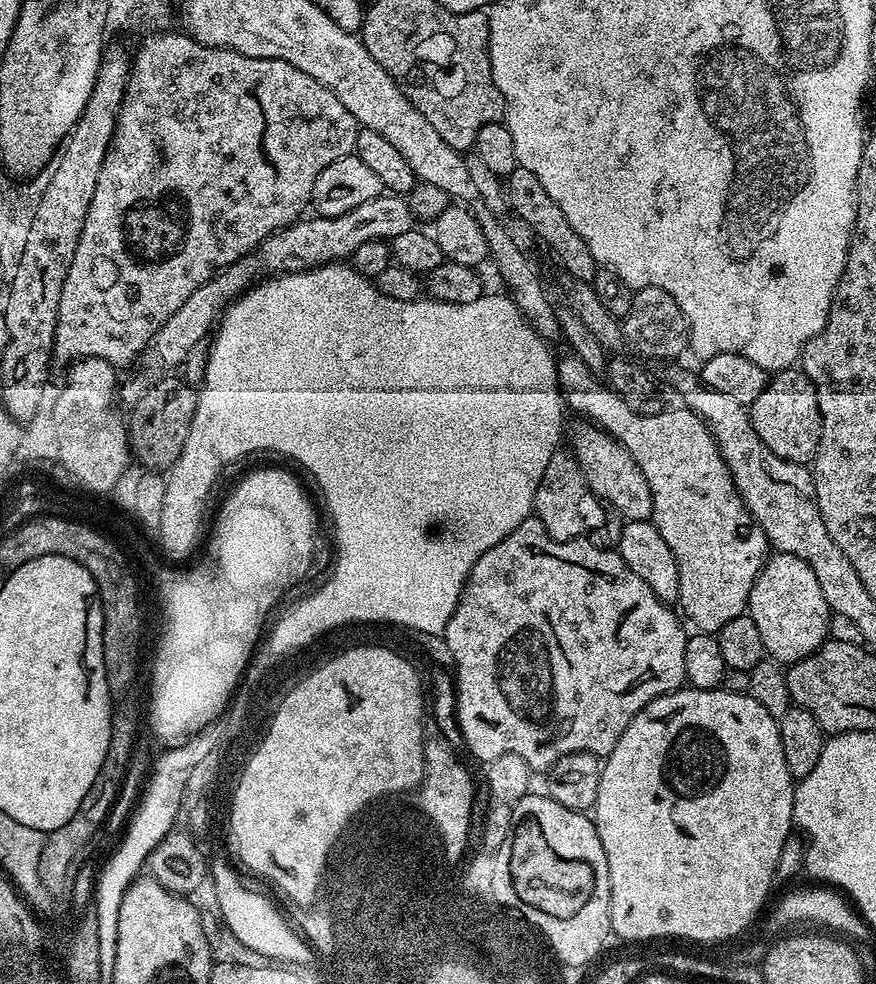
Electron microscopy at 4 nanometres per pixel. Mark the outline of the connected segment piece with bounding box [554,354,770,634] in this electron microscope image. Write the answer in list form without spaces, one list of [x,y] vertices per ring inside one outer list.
[[[567,354],[561,360],[555,361],[554,376],[560,382],[565,405],[571,411],[573,408],[580,418],[609,432],[624,446],[630,458],[638,462],[638,470],[646,474],[646,482],[652,495],[651,521],[658,534],[666,538],[666,546],[670,546],[674,562],[678,562],[678,608],[681,608],[679,611],[686,620],[688,615],[687,623],[692,623],[693,629],[715,634],[722,626],[726,626],[726,622],[730,622],[730,618],[745,615],[750,590],[758,574],[764,569],[764,561],[770,555],[770,545],[766,534],[757,526],[756,520],[742,502],[730,470],[704,419],[683,406],[677,406],[673,412],[665,410],[653,416],[643,416],[629,401],[623,400],[620,393],[612,391],[607,383],[599,384],[600,380],[573,354]]]

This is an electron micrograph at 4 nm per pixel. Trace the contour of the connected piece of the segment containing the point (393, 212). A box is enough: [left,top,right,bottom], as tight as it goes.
[256,194,414,274]

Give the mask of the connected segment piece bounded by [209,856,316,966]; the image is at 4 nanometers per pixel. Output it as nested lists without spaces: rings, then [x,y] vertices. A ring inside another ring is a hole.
[[[220,856],[212,858],[209,875],[216,885],[223,923],[244,947],[280,964],[300,966],[296,964],[315,963],[316,955],[310,943],[264,895],[244,886],[226,859]]]

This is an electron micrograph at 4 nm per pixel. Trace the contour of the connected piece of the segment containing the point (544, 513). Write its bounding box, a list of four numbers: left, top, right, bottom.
[532,450,606,540]

